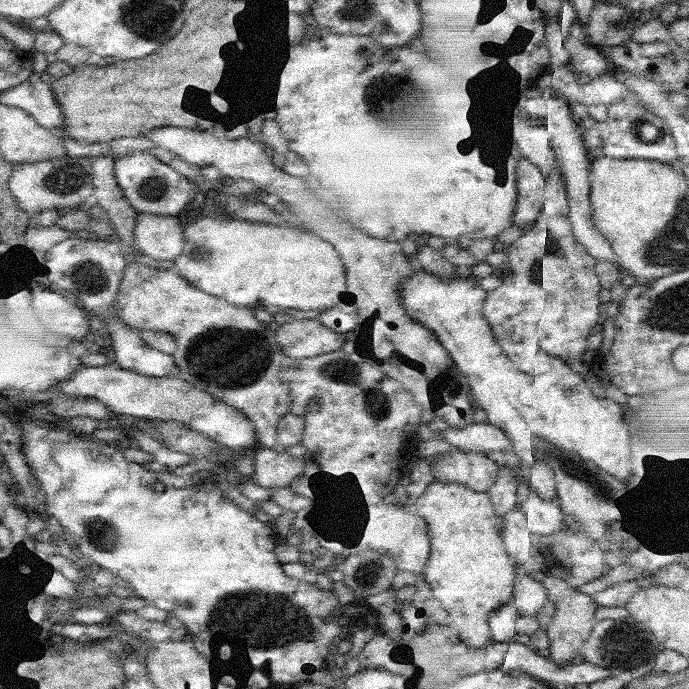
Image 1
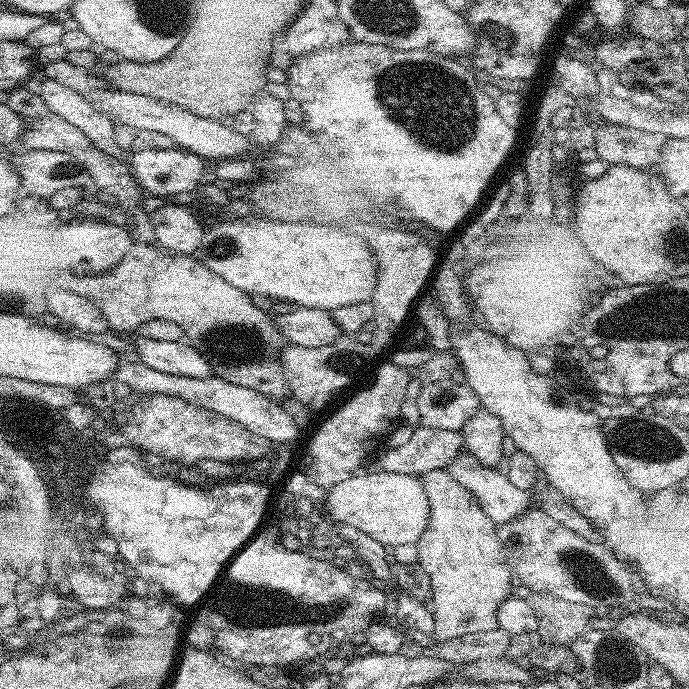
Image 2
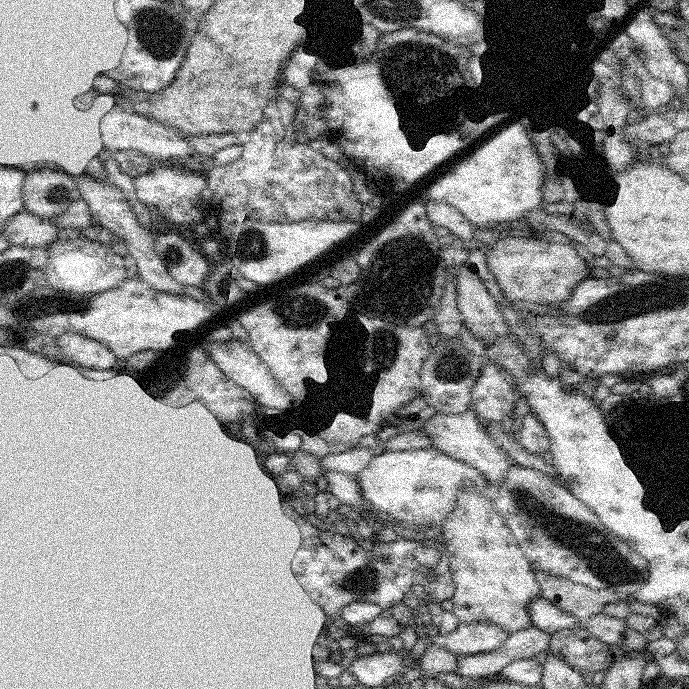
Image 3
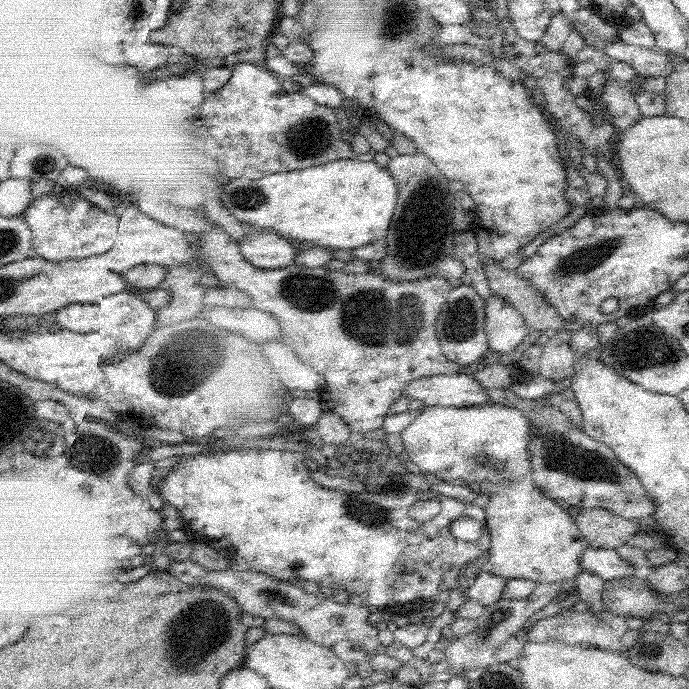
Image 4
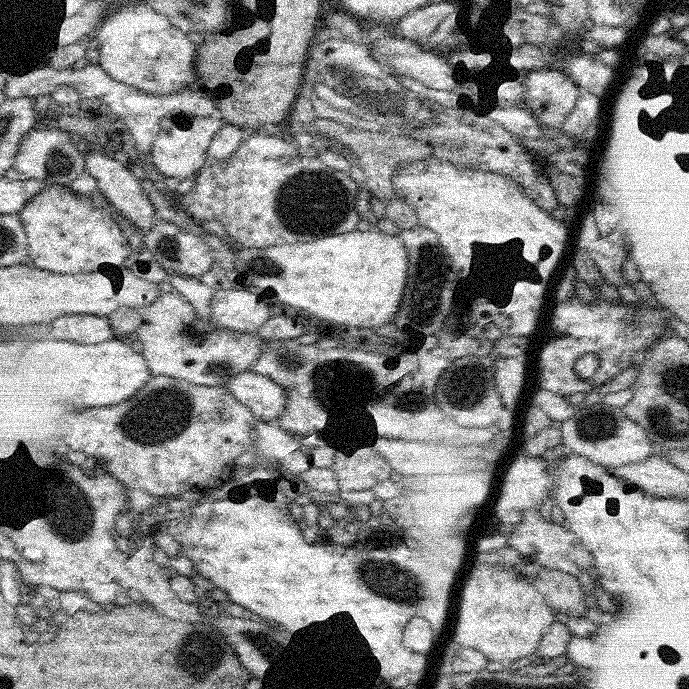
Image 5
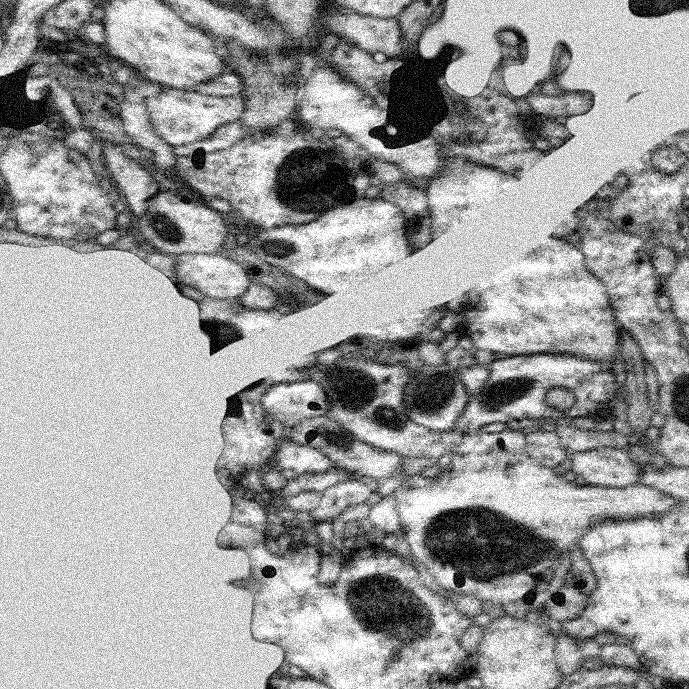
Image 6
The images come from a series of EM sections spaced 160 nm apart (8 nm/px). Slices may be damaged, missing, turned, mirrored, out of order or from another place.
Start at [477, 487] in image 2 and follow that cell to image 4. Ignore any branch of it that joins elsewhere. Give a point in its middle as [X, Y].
[446, 391]

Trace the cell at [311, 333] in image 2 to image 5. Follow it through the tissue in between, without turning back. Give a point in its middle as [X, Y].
[242, 310]

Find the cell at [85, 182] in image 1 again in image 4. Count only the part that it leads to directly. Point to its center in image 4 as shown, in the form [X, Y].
[36, 159]

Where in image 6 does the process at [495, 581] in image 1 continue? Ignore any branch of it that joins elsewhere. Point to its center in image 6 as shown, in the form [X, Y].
[518, 660]

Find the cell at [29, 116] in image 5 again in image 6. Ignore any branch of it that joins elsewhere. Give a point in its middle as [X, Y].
[21, 33]

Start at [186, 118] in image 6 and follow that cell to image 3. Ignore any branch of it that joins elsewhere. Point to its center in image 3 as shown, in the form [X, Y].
[174, 190]

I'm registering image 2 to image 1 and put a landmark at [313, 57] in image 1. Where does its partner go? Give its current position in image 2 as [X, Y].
[329, 51]

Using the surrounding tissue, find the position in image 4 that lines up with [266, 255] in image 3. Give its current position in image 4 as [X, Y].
[245, 203]

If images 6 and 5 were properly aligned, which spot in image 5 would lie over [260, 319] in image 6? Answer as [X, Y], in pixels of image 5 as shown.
[265, 348]

